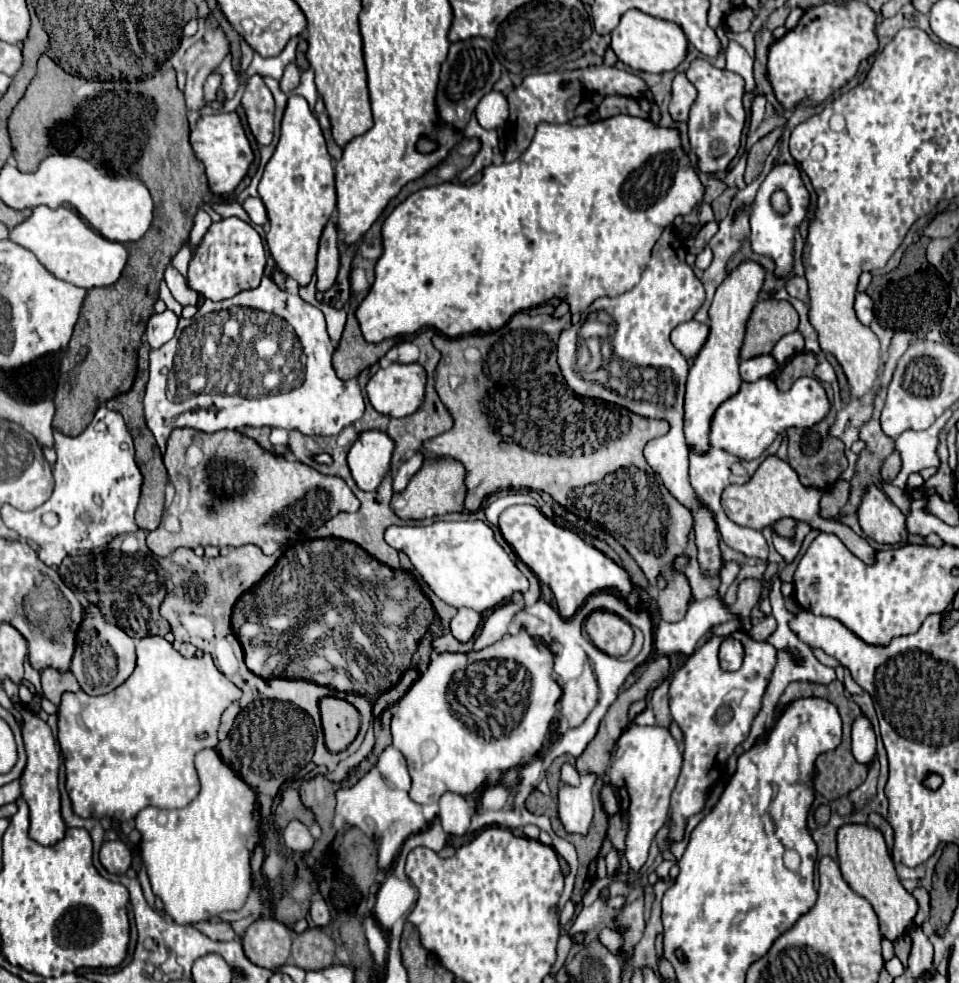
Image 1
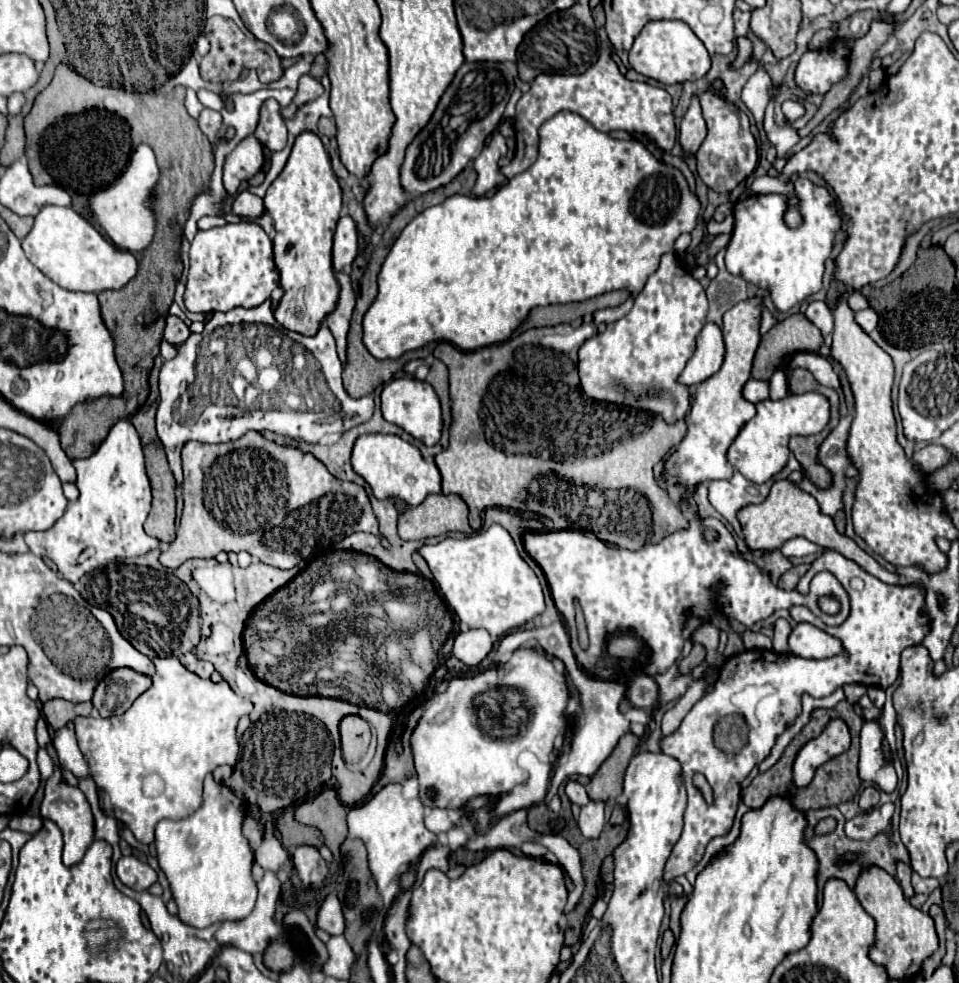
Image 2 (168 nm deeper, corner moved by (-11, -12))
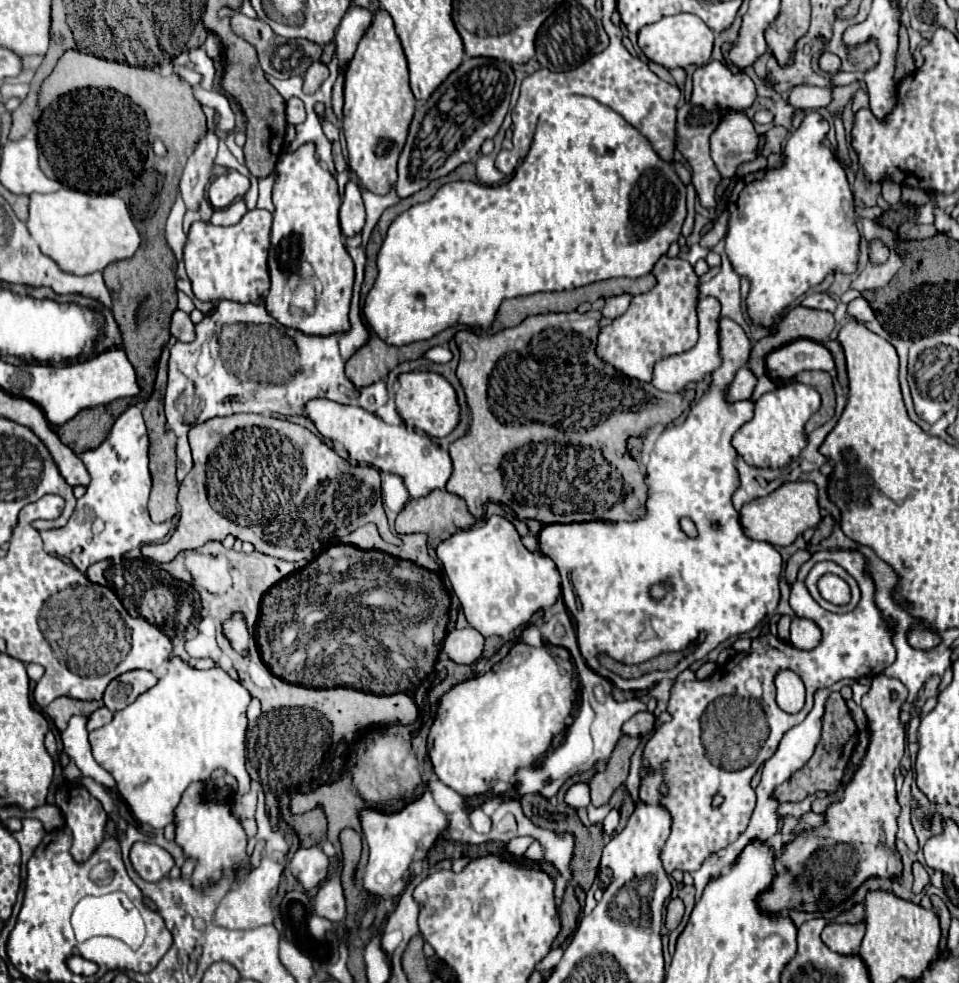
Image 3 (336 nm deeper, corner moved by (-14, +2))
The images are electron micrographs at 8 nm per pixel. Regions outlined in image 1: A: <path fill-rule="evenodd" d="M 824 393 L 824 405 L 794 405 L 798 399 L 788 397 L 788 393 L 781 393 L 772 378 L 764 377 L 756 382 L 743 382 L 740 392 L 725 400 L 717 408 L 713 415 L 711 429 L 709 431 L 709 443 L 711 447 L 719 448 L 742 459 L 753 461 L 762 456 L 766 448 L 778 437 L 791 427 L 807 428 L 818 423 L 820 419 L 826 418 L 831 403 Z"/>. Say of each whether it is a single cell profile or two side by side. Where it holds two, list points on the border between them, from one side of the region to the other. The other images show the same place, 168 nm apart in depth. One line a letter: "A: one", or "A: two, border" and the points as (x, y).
A: one

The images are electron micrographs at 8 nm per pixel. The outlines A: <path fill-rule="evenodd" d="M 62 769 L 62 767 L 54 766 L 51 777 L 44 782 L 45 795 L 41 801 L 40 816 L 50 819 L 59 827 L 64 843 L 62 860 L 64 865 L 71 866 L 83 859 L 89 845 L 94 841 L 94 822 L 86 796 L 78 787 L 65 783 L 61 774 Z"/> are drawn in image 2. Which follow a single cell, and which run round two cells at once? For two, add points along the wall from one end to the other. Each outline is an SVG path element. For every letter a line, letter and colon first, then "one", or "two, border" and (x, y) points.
A: one

